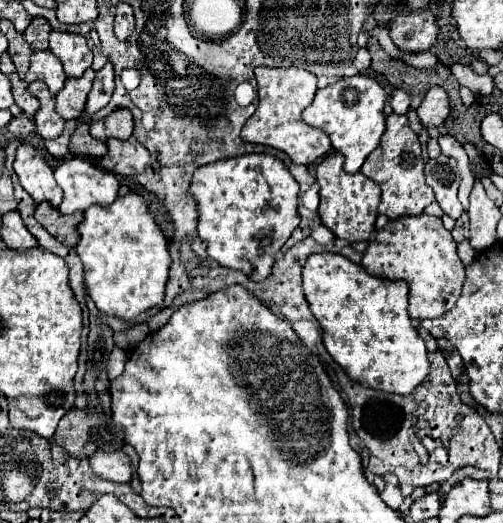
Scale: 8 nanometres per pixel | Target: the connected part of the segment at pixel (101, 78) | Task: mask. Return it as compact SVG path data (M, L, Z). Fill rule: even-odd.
M107 61L105 67L99 69L95 75L93 89L85 105L85 113L95 113L101 107L105 107L113 95L113 89L115 89L115 69L113 69L113 63Z

